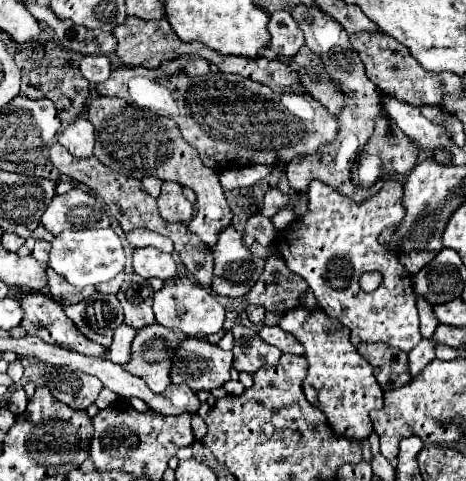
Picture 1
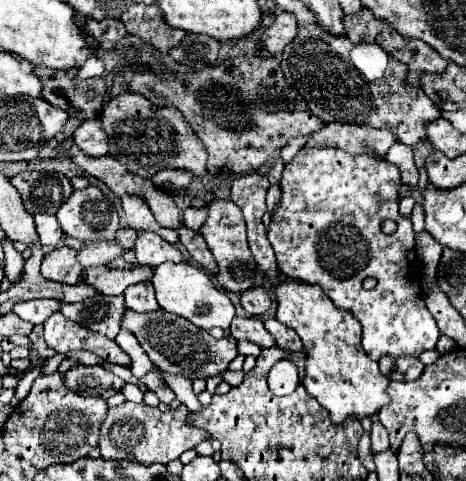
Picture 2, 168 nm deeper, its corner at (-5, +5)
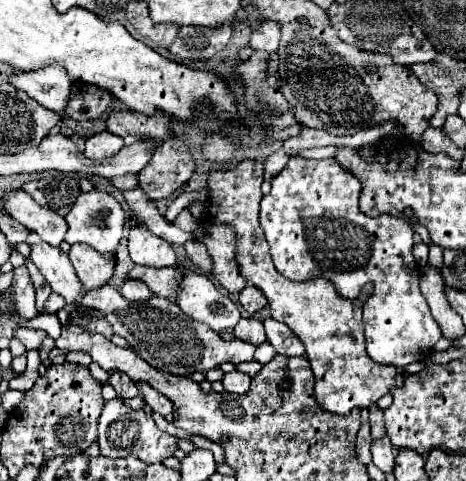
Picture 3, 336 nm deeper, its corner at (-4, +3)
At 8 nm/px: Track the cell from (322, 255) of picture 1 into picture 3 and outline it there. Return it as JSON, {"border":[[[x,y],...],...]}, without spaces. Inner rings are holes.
{"border":[[[291,156],[287,166],[271,184],[271,192],[261,200],[261,228],[271,246],[275,268],[293,282],[325,278],[335,286],[337,294],[347,300],[355,300],[363,284],[373,282],[375,290],[363,304],[363,328],[369,358],[377,364],[391,364],[397,368],[405,368],[407,364],[425,358],[441,338],[441,330],[419,290],[419,270],[411,254],[411,226],[403,218],[393,218],[389,214],[377,218],[365,216],[359,208],[361,182],[335,158],[309,160],[303,156]]]}

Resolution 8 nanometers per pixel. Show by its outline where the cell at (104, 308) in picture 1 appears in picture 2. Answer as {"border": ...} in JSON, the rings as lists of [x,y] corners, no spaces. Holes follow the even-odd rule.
{"border":[[[92,296],[92,300],[84,300],[84,302],[78,302],[78,304],[62,304],[62,314],[66,320],[72,320],[88,330],[94,330],[94,332],[100,332],[104,336],[108,336],[110,340],[116,338],[118,330],[120,330],[120,316],[124,316],[124,298],[122,296]]]}

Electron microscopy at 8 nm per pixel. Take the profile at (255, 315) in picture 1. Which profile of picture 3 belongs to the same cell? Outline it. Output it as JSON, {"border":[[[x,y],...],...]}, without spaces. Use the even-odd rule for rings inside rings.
{"border":[[[249,284],[247,288],[241,290],[241,294],[239,294],[239,302],[241,302],[241,306],[243,306],[249,314],[259,312],[261,308],[267,306],[267,298],[265,298],[263,292],[261,292],[257,286],[253,286],[253,284]]]}

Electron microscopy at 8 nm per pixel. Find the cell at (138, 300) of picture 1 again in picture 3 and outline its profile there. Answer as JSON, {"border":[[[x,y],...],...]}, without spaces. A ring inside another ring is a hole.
{"border":[[[127,280],[127,282],[121,286],[121,294],[123,294],[123,298],[133,300],[133,302],[151,298],[151,290],[149,290],[145,284],[141,284],[139,280]]]}

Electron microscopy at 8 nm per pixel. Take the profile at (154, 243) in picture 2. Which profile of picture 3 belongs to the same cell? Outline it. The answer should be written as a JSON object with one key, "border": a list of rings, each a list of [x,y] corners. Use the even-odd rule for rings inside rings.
{"border":[[[133,226],[129,232],[129,254],[135,264],[165,268],[177,266],[175,252],[171,244],[163,242],[155,234],[151,234],[145,226]]]}

